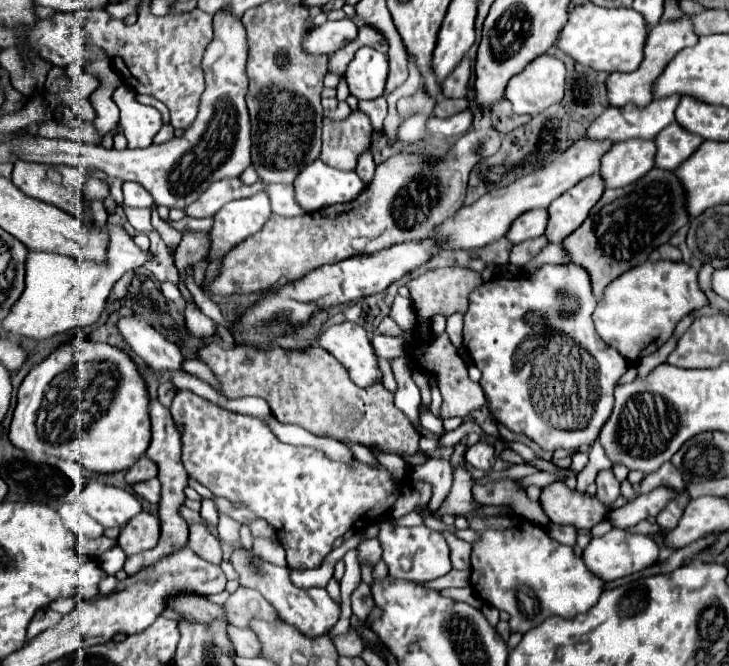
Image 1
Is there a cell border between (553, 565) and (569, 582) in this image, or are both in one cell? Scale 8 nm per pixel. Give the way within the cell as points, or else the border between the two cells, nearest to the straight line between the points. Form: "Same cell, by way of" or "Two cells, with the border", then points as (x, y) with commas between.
Same cell, by way of (560, 574)

